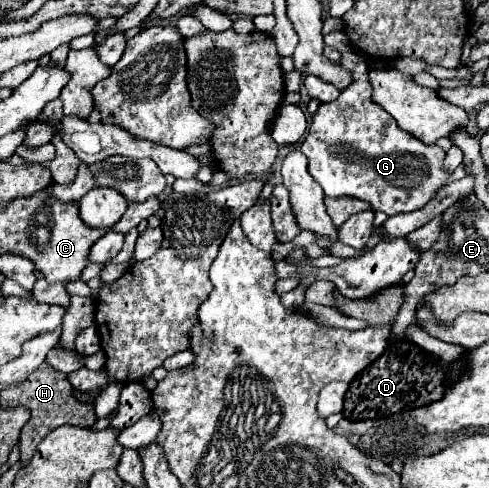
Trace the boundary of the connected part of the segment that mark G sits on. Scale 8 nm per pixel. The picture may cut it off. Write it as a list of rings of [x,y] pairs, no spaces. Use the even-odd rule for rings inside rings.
[[[327,33],[325,45],[343,53],[341,65],[351,73],[353,83],[335,101],[321,103],[311,117],[301,143],[301,151],[309,159],[311,177],[323,187],[327,197],[355,197],[389,217],[421,209],[449,179],[449,173],[443,169],[445,151],[437,145],[423,145],[411,133],[399,129],[397,121],[371,99],[373,89],[367,63],[351,49],[345,33]]]

